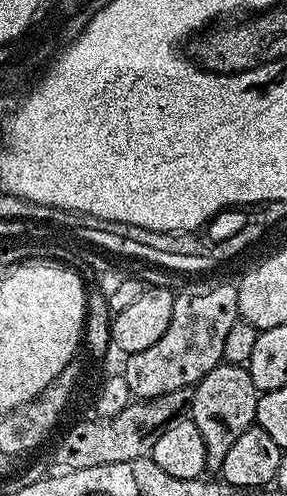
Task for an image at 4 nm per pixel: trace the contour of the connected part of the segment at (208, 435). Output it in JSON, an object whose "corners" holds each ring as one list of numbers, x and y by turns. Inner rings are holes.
{"corners":[[225,363,216,366,206,377,200,379,193,390,189,416,202,434,202,441,206,447,205,470,216,475,219,474,222,463,226,461,231,446,246,428,253,426,260,393,245,366]]}

